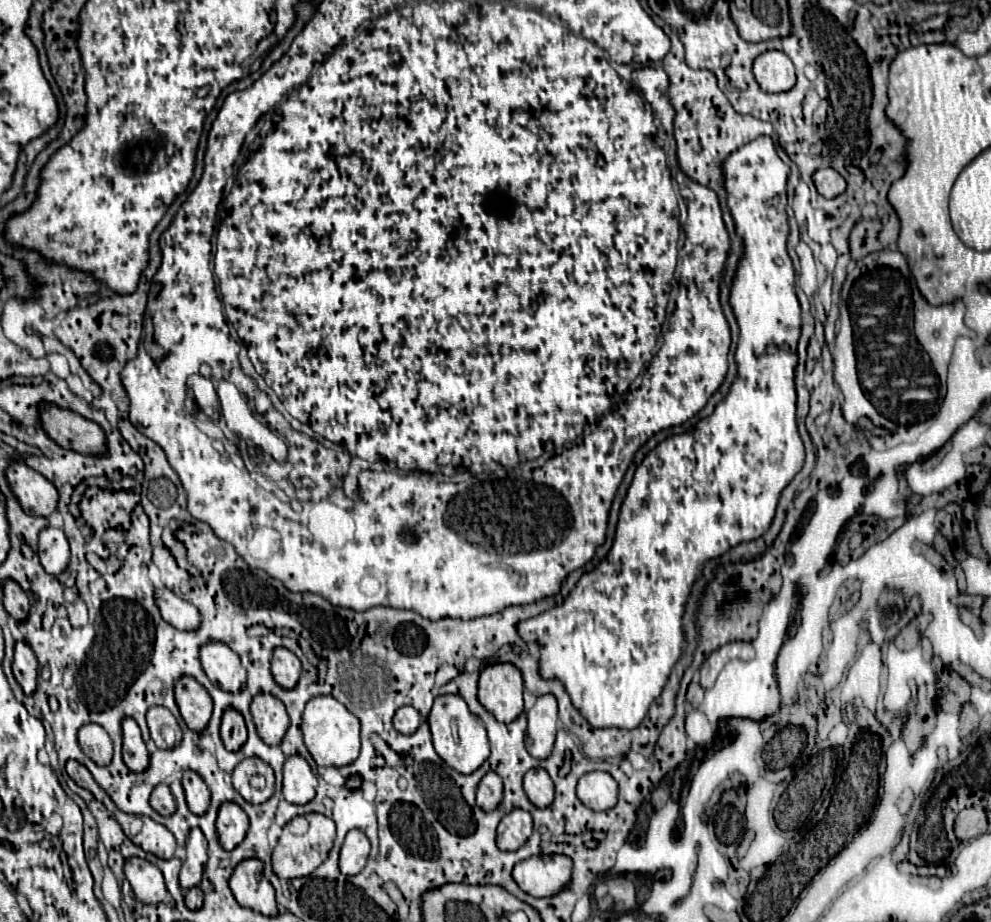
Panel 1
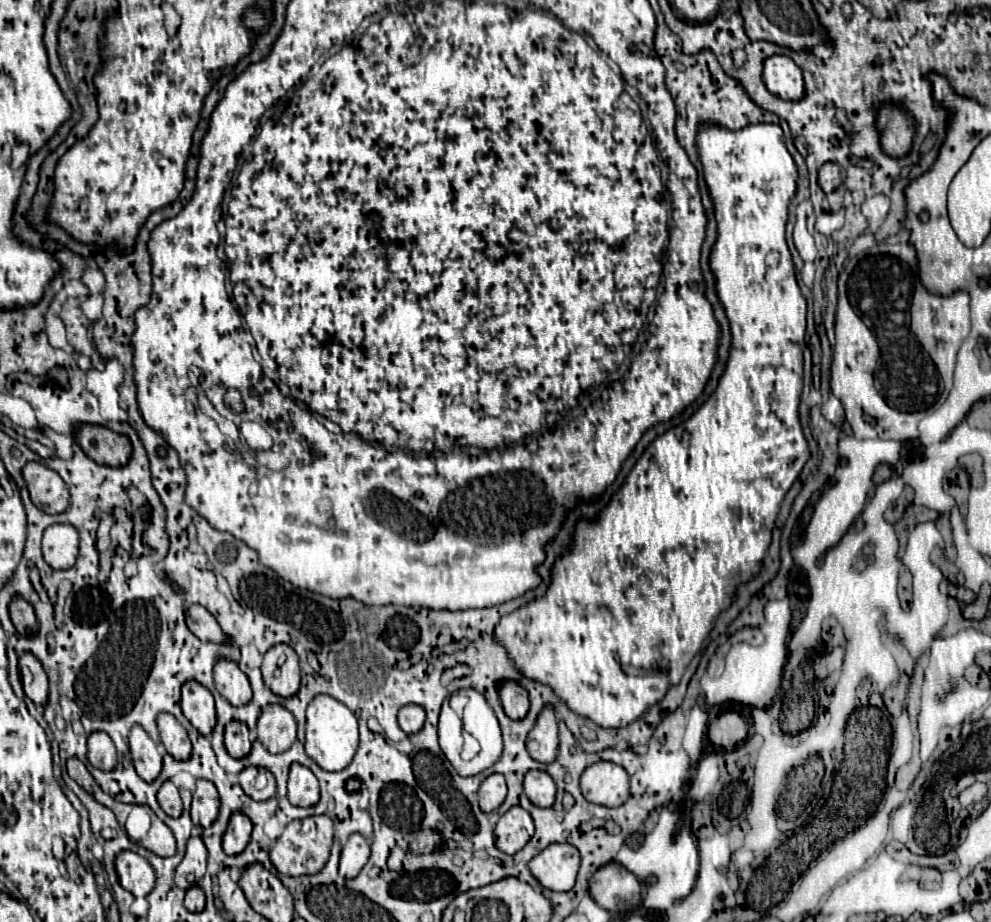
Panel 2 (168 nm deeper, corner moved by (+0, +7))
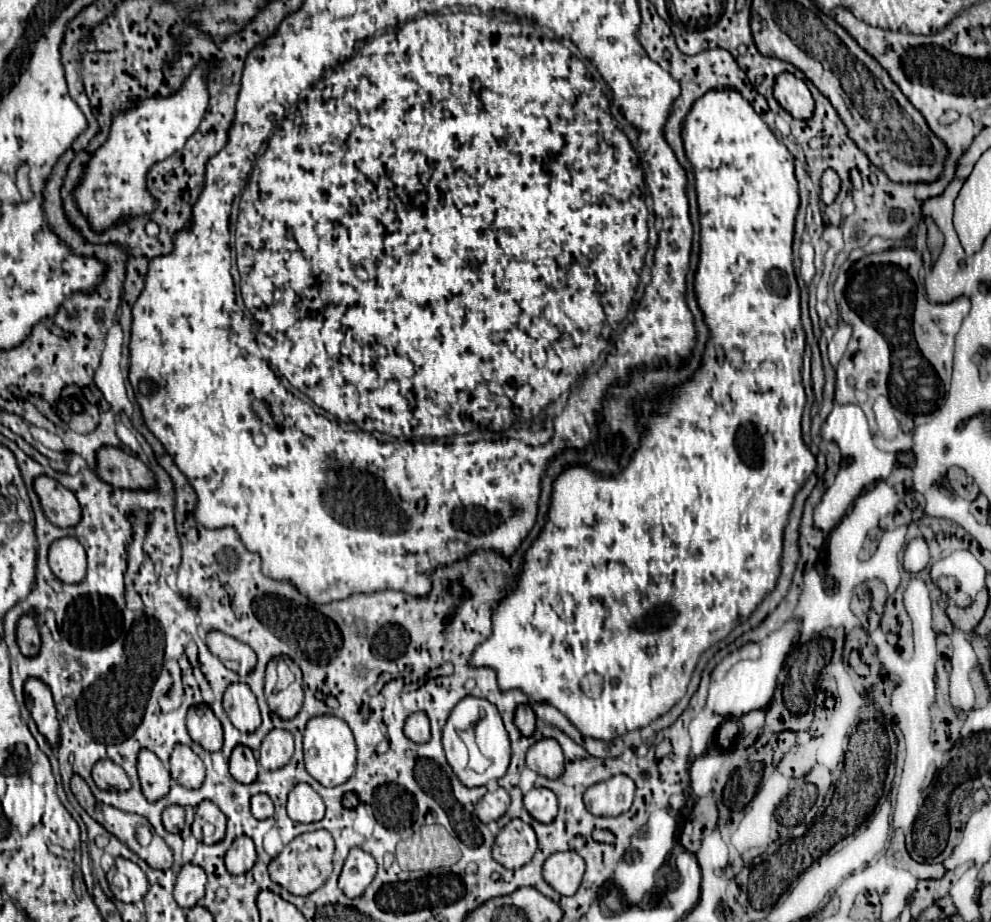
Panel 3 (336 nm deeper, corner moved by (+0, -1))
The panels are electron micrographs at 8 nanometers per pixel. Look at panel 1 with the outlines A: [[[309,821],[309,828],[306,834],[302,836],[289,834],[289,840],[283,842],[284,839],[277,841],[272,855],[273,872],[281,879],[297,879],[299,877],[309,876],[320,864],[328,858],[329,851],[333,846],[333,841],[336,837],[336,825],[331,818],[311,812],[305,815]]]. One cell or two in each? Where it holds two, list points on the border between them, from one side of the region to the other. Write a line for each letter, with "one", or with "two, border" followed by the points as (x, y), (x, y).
A: one

